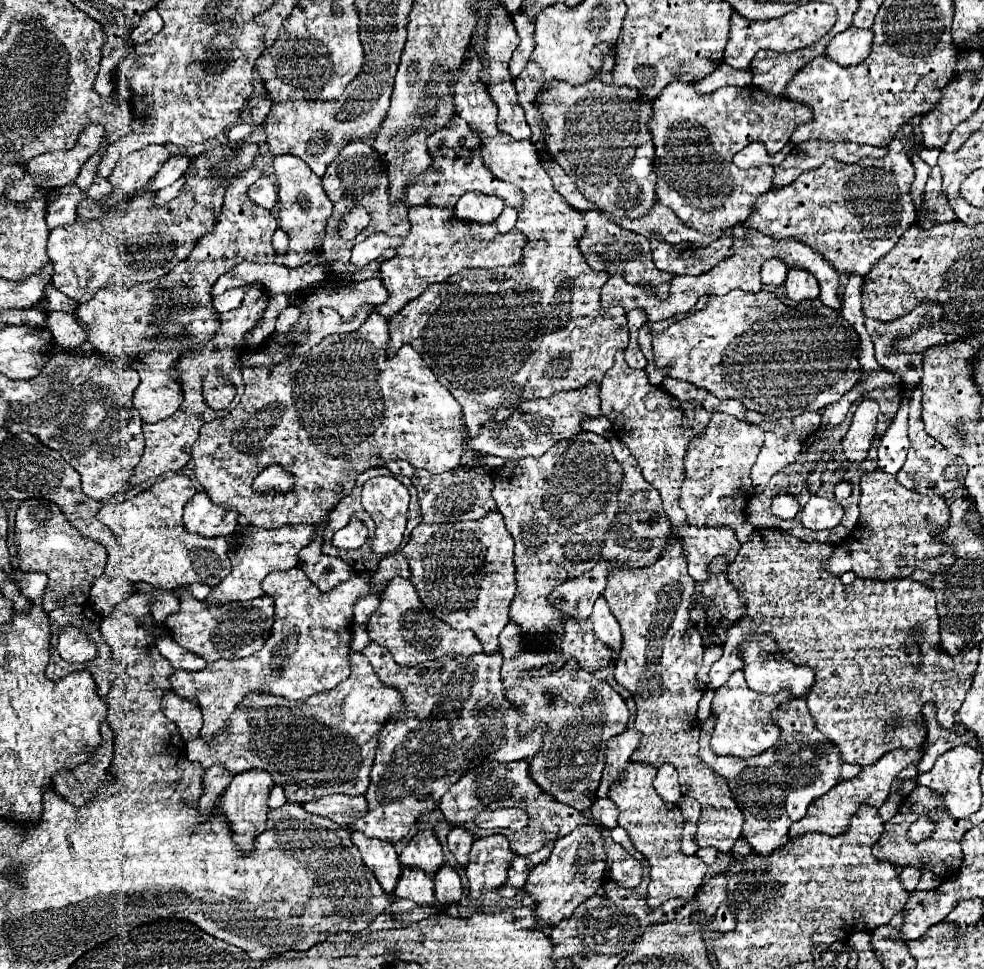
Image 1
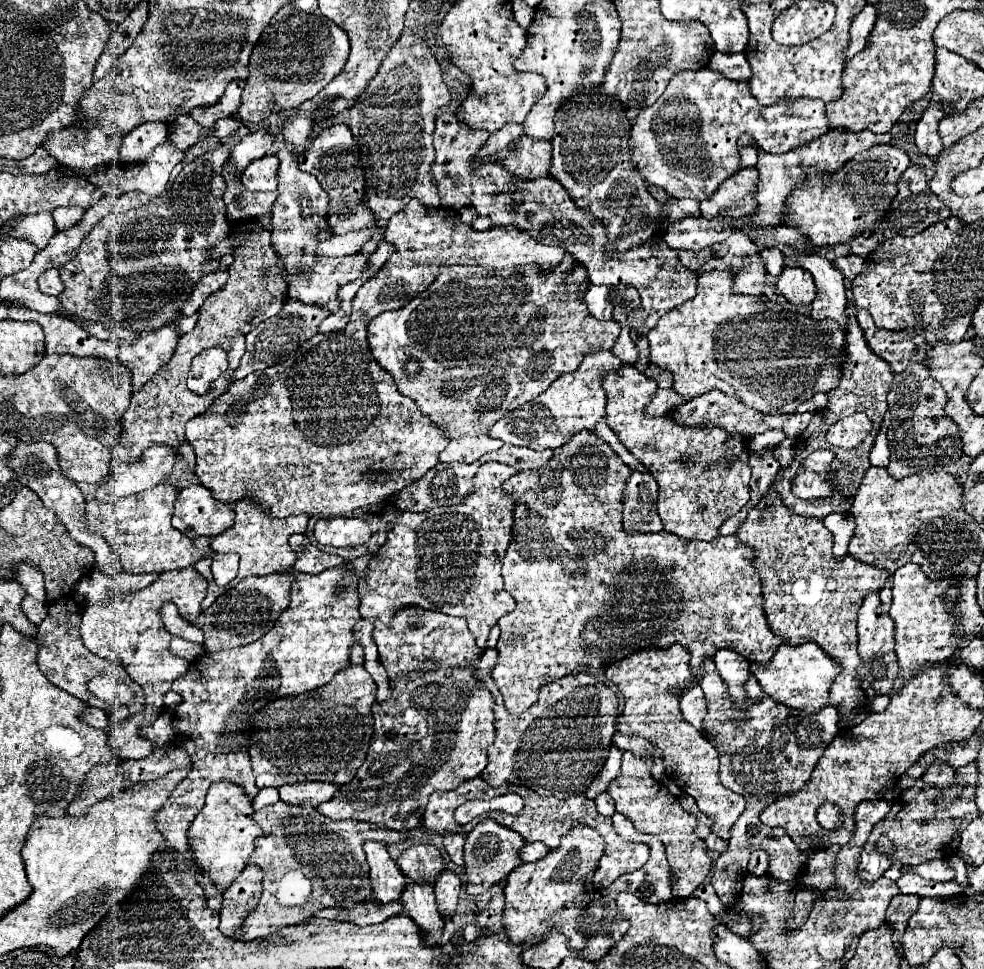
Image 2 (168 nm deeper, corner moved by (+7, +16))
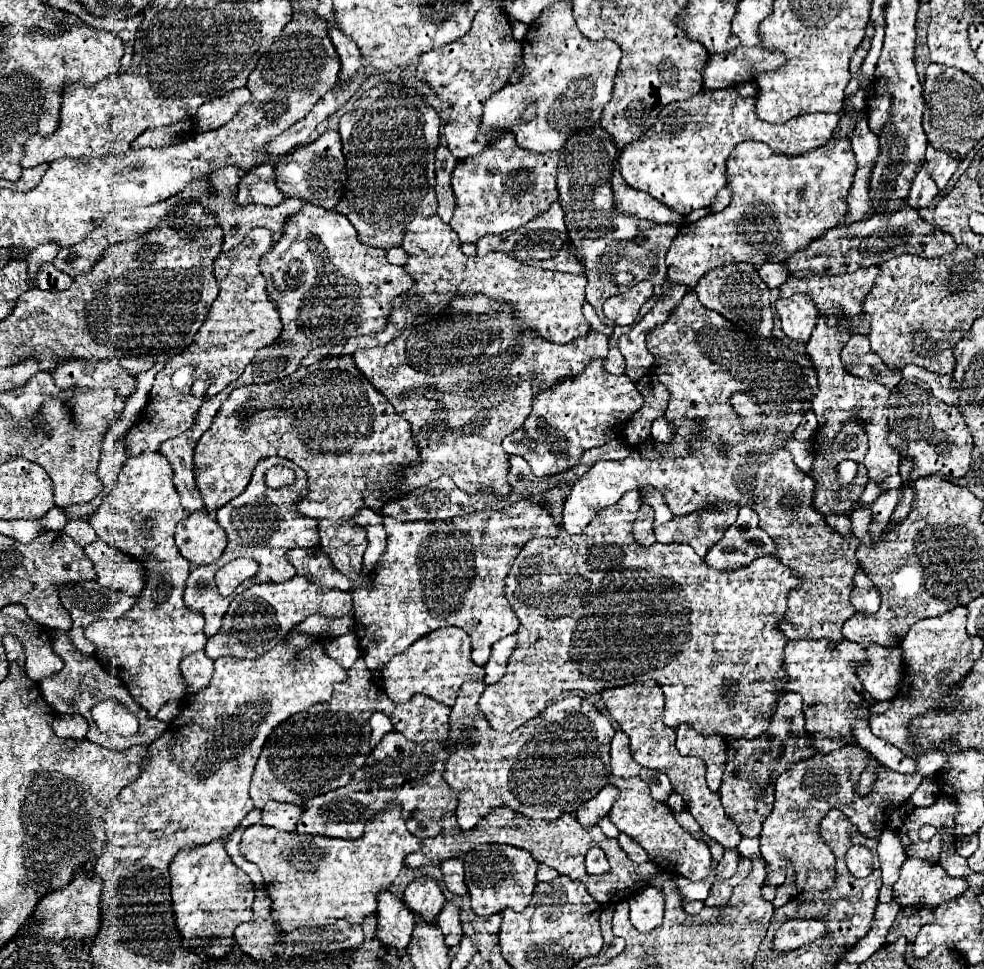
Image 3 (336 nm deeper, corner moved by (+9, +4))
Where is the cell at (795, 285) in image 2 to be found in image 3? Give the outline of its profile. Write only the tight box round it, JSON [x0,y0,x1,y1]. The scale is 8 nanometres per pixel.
[777,296,817,344]

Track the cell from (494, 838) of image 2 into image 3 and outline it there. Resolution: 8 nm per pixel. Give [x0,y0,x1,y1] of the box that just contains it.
[463,844,539,916]

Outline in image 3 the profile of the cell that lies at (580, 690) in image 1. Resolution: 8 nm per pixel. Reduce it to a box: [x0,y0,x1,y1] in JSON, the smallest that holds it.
[445,684,615,830]

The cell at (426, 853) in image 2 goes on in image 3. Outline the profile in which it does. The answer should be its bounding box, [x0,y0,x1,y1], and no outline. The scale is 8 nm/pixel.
[405,876,445,922]

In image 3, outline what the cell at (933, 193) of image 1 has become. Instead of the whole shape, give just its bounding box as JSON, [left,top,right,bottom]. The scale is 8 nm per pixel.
[785,204,957,278]

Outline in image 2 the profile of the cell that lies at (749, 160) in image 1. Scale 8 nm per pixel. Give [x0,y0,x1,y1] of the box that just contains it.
[739,146,757,168]

